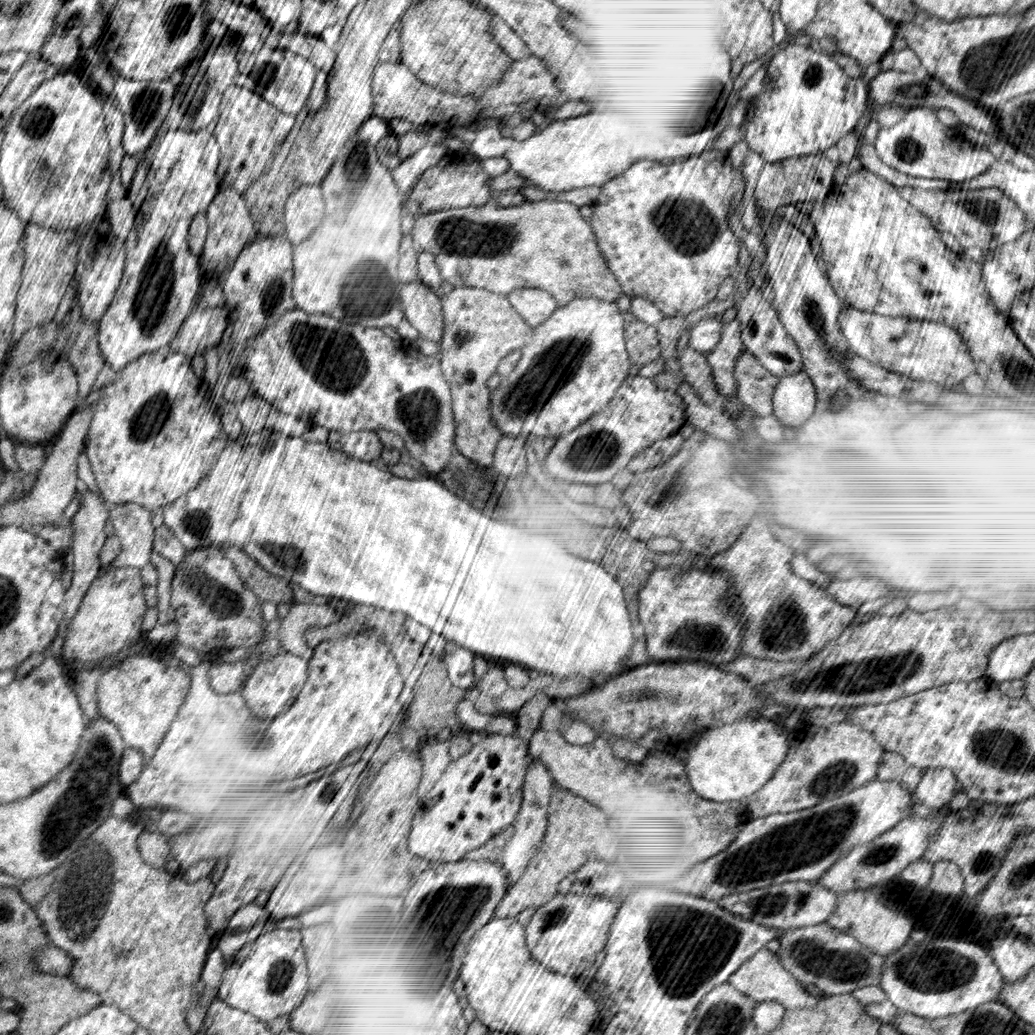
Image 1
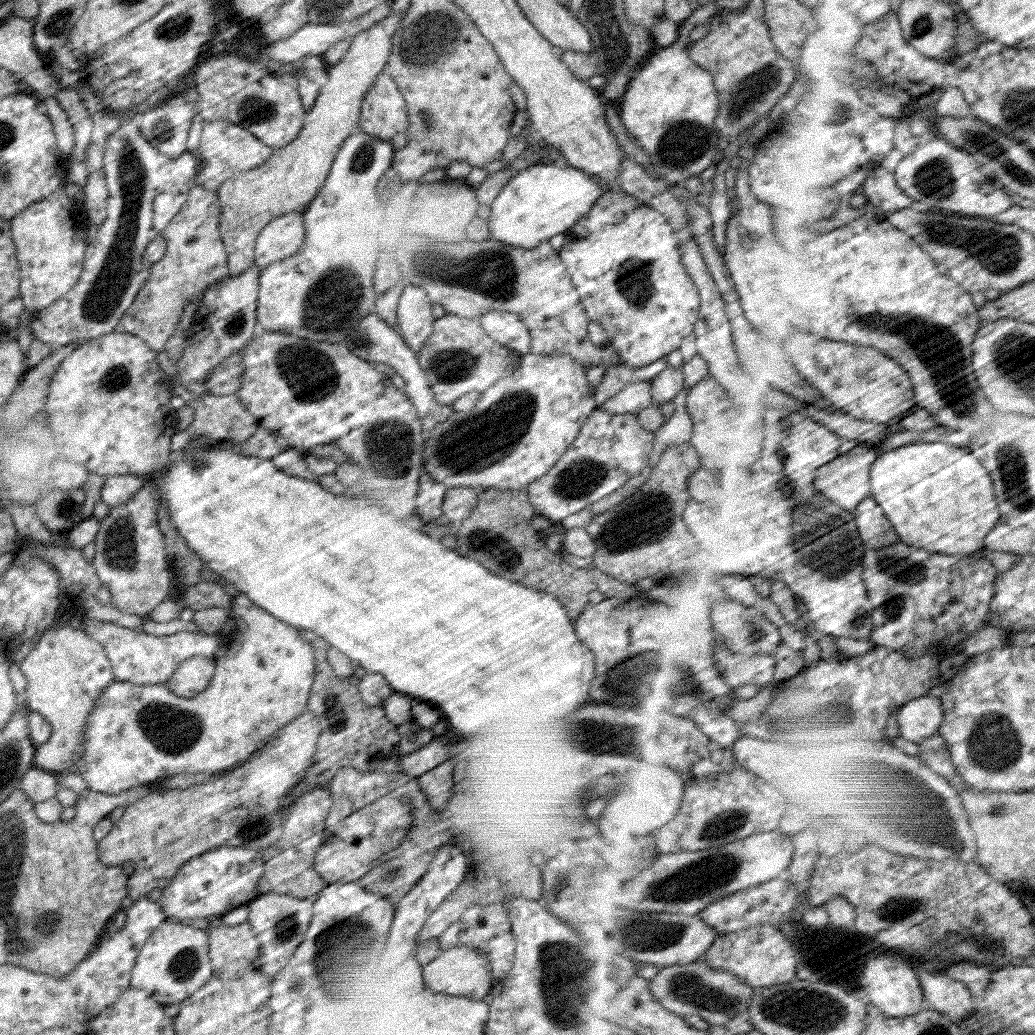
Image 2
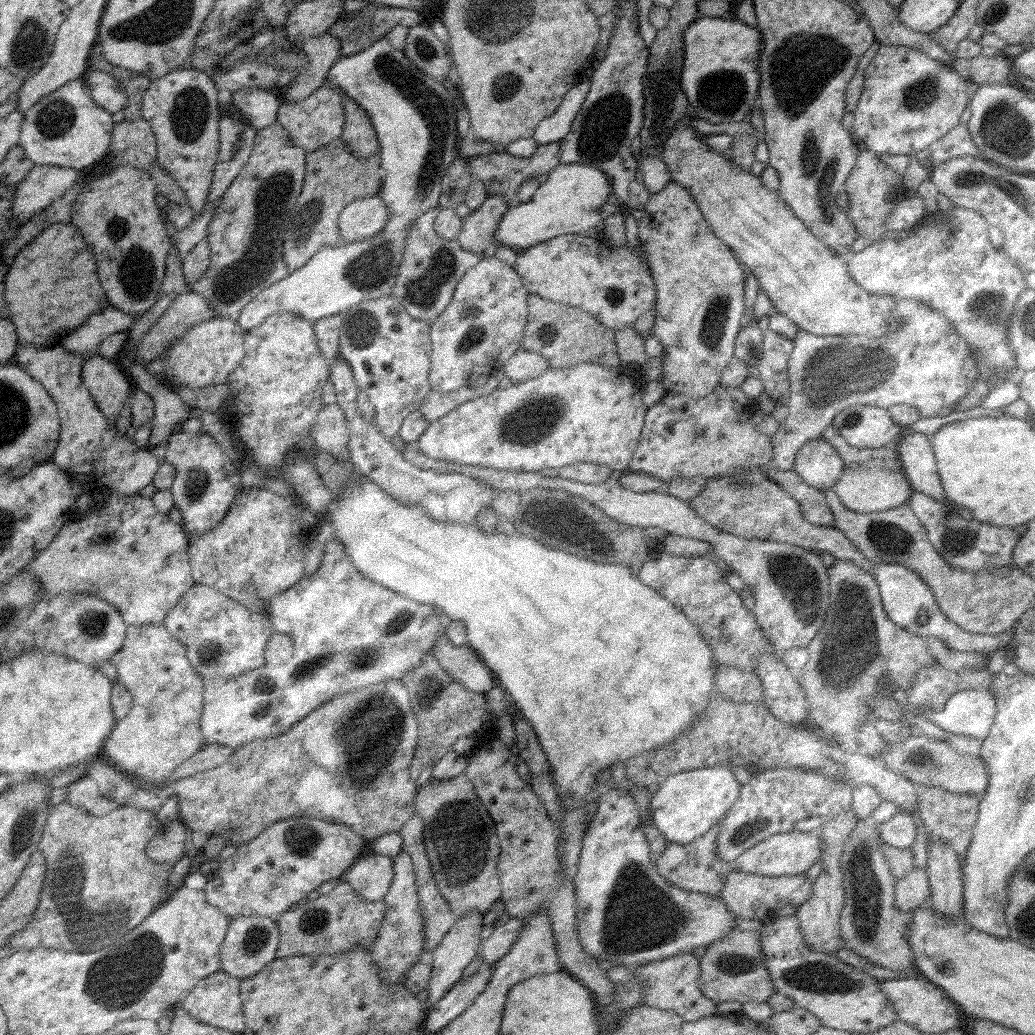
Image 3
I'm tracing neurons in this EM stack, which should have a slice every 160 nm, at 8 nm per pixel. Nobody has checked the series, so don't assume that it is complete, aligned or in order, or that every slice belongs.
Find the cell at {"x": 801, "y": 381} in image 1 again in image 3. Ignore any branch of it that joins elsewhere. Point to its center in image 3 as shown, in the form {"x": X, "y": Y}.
{"x": 818, "y": 464}

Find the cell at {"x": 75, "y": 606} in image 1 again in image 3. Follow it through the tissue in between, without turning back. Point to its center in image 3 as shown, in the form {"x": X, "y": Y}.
{"x": 112, "y": 389}

